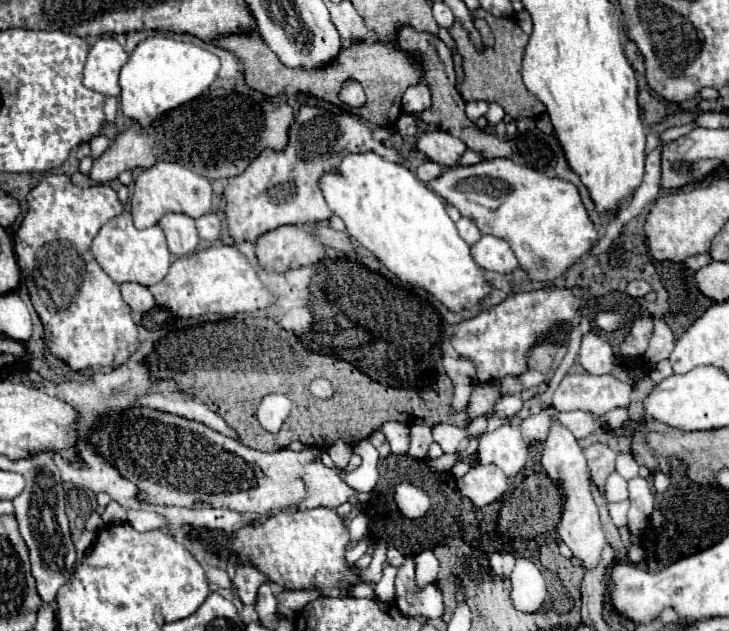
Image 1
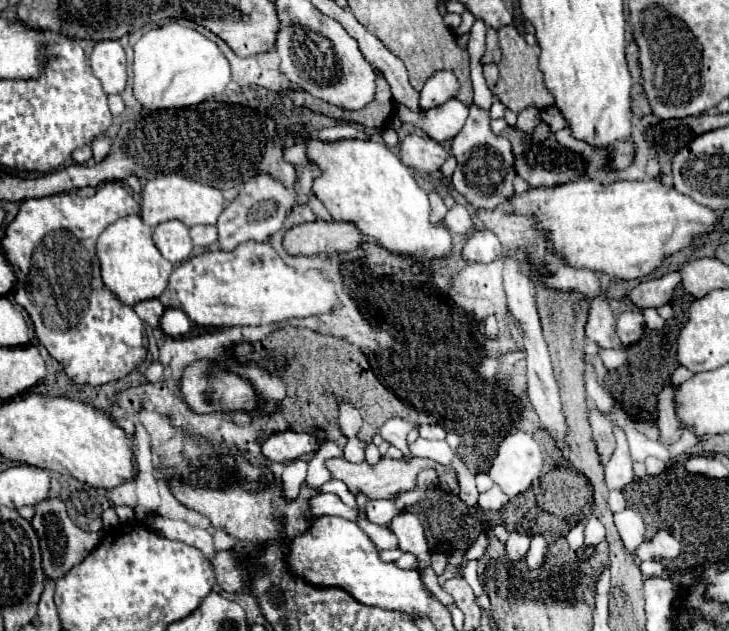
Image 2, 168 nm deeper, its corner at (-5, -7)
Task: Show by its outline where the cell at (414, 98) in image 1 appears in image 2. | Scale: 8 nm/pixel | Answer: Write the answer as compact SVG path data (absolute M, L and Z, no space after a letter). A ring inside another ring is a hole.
M436 72L420 90L420 108L422 110L436 108L450 100L452 96L456 96L456 92L458 92L456 76L452 72Z

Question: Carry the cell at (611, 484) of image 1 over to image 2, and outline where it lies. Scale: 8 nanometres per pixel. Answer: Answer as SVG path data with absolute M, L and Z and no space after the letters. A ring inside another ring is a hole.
M612 490L610 492L610 498L608 498L608 504L612 508L612 512L620 512L626 508L626 500L624 500L624 494L620 490Z

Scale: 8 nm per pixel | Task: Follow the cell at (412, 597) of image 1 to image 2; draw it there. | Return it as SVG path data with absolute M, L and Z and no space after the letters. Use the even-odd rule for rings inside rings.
M400 512L390 522L392 532L398 538L398 548L402 552L410 552L418 560L418 570L422 572L426 566L430 566L430 552L424 538L424 528L420 520L410 512Z

